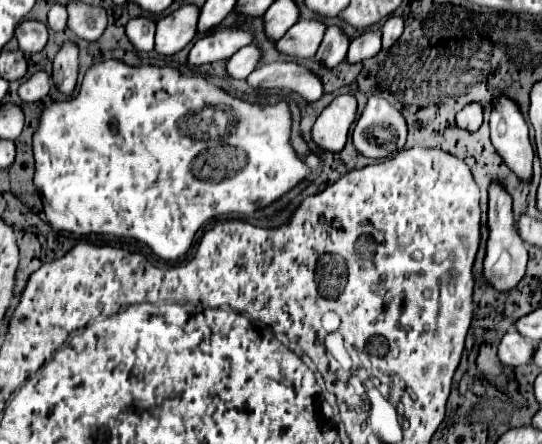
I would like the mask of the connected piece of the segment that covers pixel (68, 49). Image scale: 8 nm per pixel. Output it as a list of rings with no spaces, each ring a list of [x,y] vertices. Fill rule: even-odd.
[[[70,40],[62,44],[62,48],[54,56],[54,84],[60,92],[72,94],[76,88],[76,76],[78,76],[78,46]]]

